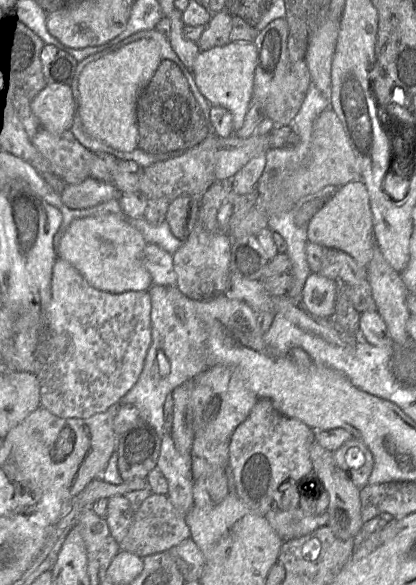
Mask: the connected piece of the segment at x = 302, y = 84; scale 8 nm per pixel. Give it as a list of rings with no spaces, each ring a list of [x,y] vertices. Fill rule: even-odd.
[[[277,18],[261,31],[257,31],[253,43],[257,49],[257,62],[252,100],[263,105],[266,117],[273,121],[274,126],[289,126],[311,84],[307,64],[305,60],[292,62],[289,58],[288,23],[285,18]]]

